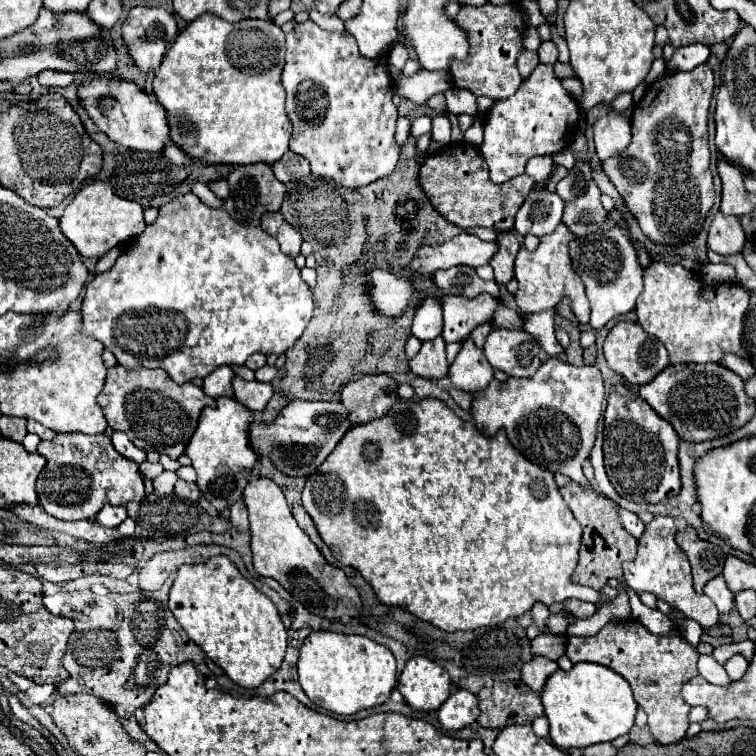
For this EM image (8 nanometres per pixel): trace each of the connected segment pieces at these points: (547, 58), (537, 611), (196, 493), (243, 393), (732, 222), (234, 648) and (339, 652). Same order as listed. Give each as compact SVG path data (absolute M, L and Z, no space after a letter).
M542 42L538 48L538 58L542 64L556 64L558 60L558 48L554 42Z
M538 602L538 604L532 608L532 616L534 616L534 622L536 622L540 628L544 628L544 622L548 620L550 610L548 610L548 606L546 606L546 604Z
M178 480L178 482L176 482L174 492L176 492L178 496L182 496L182 498L192 500L192 502L198 502L198 498L200 498L200 488L198 488L194 482L184 482L184 480Z
M238 376L232 378L232 388L234 388L234 398L254 412L262 412L274 394L272 384L264 384L258 380L246 382Z
M718 212L708 230L708 248L718 254L736 254L742 250L746 238L736 216L724 216Z
M214 556L204 564L180 566L170 588L170 612L206 656L214 660L232 682L244 688L258 688L284 660L288 634L276 606L246 580L226 556Z
M312 632L300 648L298 676L302 690L316 706L350 716L358 710L384 704L390 698L390 692L396 686L396 660L386 646L376 644L366 636Z

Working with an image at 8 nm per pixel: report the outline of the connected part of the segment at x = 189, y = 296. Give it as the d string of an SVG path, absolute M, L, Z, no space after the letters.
M184 194L184 196L178 196L172 202L164 204L158 210L156 222L152 226L146 226L146 230L140 236L136 236L130 242L130 246L124 248L124 252L114 262L112 270L108 270L100 276L94 276L94 280L86 286L86 296L82 302L82 314L84 314L82 330L92 334L94 338L98 338L116 356L118 364L128 366L128 368L136 368L136 366L164 368L174 382L184 384L196 376L204 378L206 374L214 372L218 366L244 364L246 358L254 352L260 352L260 354L286 352L288 348L294 346L294 342L302 336L304 328L308 326L308 322L312 318L312 308L314 308L312 292L300 278L294 258L288 258L286 254L282 254L278 242L270 234L264 234L264 230L260 230L258 226L240 226L238 222L232 222L232 218L228 218L228 214L224 214L224 210L202 204L194 194Z

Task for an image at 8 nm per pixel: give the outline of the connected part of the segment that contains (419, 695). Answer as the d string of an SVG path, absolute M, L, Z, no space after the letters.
M412 656L398 678L398 692L414 710L438 710L450 696L450 676L430 658Z

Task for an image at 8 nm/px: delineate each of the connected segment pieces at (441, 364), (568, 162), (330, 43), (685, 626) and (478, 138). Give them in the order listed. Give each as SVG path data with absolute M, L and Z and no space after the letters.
M438 336L432 342L424 342L420 352L410 360L410 368L416 376L440 380L448 374L448 362L446 362L446 342L442 336Z
M564 148L564 150L556 152L552 158L554 158L554 162L556 162L556 164L560 164L560 166L564 166L564 168L568 168L568 170L570 170L570 168L576 164L574 152L572 152L570 148Z
M306 20L286 34L286 66L282 72L286 88L286 114L292 122L290 150L310 162L312 174L330 178L336 184L356 190L368 186L378 178L392 174L400 158L400 146L394 140L398 110L392 102L394 80L384 58L364 58L358 52L356 40L348 32L328 32L316 22Z
M687 618L682 624L681 633L692 646L697 647L702 636L702 626L695 620Z
M476 120L470 130L466 130L466 142L474 144L474 146L480 146L480 142L482 142L482 124L480 124L480 120Z

